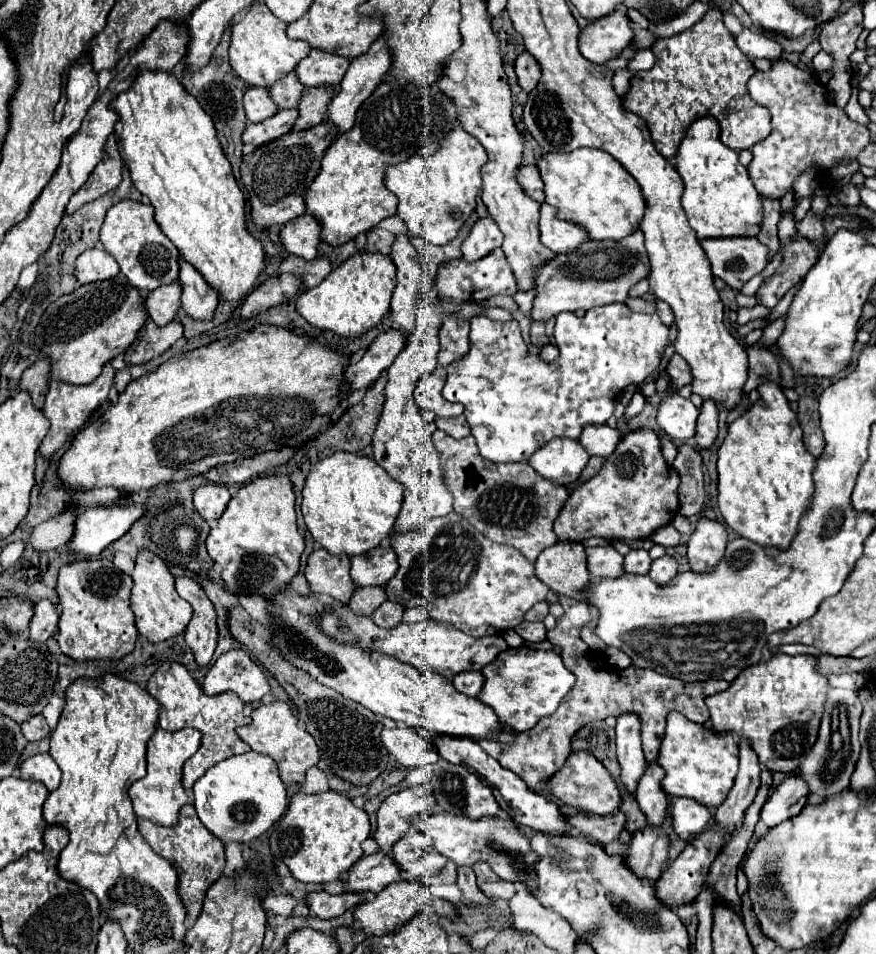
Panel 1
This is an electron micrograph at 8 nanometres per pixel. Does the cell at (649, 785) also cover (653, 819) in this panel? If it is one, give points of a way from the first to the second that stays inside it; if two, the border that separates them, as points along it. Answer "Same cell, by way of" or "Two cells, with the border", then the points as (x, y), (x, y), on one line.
Same cell, by way of (642, 796)

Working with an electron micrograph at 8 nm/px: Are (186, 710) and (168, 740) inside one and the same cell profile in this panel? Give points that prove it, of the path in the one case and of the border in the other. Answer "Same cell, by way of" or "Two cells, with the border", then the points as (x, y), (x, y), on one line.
Two cells, with the border (158, 726), (166, 731), (179, 731), (180, 729), (191, 727), (203, 733), (203, 741), (200, 748), (183, 766), (182, 783), (186, 790)

